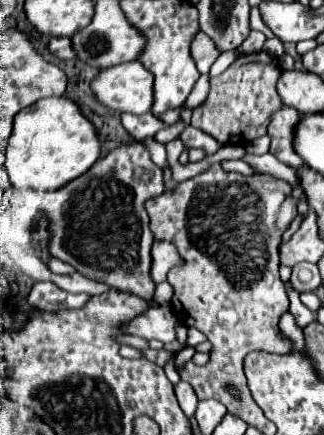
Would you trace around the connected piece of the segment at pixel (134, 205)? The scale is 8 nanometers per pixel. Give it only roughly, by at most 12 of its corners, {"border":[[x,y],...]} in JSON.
{"border":[[140,143],[40,197],[50,253],[156,307]]}

